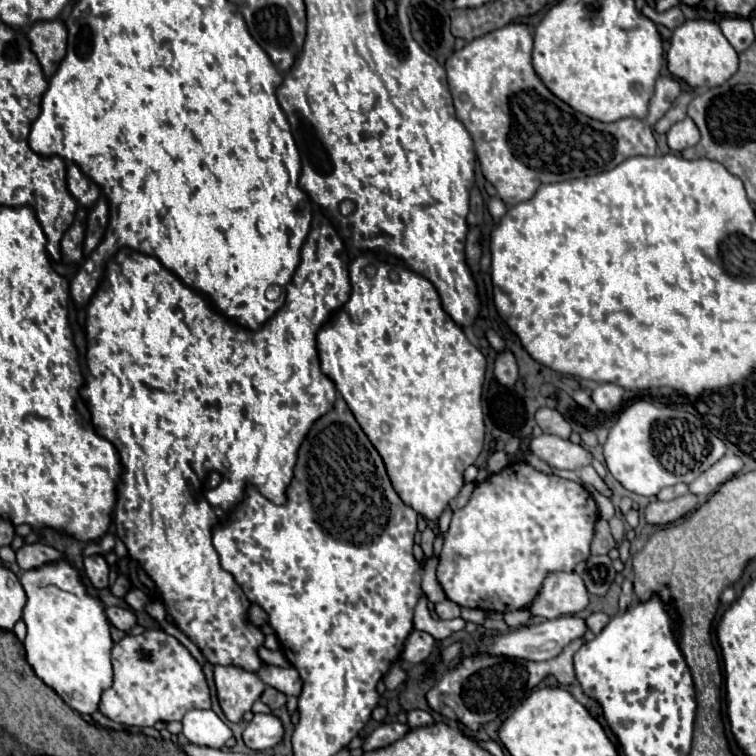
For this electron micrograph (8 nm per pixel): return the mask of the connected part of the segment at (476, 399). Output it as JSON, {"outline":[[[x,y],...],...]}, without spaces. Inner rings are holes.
{"outline":[[[366,250],[350,264],[350,284],[352,284],[352,292],[350,292],[348,302],[340,310],[336,310],[318,332],[318,350],[320,350],[322,370],[324,370],[324,374],[328,374],[334,380],[338,392],[346,400],[354,418],[358,420],[362,430],[368,434],[370,442],[376,446],[376,450],[384,458],[388,476],[392,478],[392,484],[396,486],[396,492],[400,494],[400,498],[404,498],[404,502],[408,506],[412,506],[418,514],[422,514],[426,520],[436,520],[444,512],[448,502],[452,502],[458,496],[458,492],[464,484],[464,478],[462,478],[464,470],[476,462],[476,458],[480,456],[482,446],[484,446],[482,384],[484,384],[484,372],[486,372],[486,358],[482,356],[482,352],[476,346],[472,346],[468,342],[462,328],[444,312],[438,292],[432,286],[432,282],[428,282],[424,276],[408,270],[406,266],[392,266],[388,262],[378,260],[378,252]]]}

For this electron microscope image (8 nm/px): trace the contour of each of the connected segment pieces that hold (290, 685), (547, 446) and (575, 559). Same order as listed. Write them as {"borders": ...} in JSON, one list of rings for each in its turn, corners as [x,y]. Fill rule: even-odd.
{"borders":[[[[262,664],[262,668],[256,670],[256,676],[264,684],[284,692],[286,696],[298,696],[300,694],[302,682],[300,682],[300,676],[294,668],[280,668],[280,666],[272,666],[272,664]]],[[[550,434],[532,438],[528,450],[540,460],[544,460],[548,466],[558,470],[578,470],[592,462],[592,454],[584,446],[572,444],[570,440],[562,440]]],[[[524,462],[510,464],[502,472],[480,482],[474,488],[468,504],[460,510],[454,510],[440,552],[440,564],[436,572],[438,582],[446,596],[458,606],[496,612],[526,608],[550,572],[572,572],[578,562],[590,556],[596,516],[596,504],[580,484],[558,476],[546,476]]]]}

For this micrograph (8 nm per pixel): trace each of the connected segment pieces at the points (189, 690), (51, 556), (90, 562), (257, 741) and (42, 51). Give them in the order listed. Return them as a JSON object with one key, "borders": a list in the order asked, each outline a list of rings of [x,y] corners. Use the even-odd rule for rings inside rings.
{"borders":[[[[146,630],[142,634],[126,634],[112,648],[114,682],[102,692],[98,712],[124,724],[146,728],[156,722],[182,720],[188,710],[210,708],[210,688],[198,660],[174,636],[164,630]]],[[[40,542],[24,544],[20,550],[16,550],[16,562],[22,570],[32,570],[42,566],[42,562],[54,562],[58,558],[62,558],[62,552]]],[[[100,554],[86,556],[84,558],[84,570],[86,570],[86,576],[94,588],[106,588],[108,586],[108,572],[110,570],[108,570],[104,556],[100,556]]],[[[254,714],[242,736],[248,748],[266,750],[284,738],[284,724],[276,714]]],[[[60,20],[36,22],[28,32],[28,42],[42,66],[44,78],[46,80],[52,78],[52,74],[56,72],[56,66],[62,62],[64,50],[66,50],[64,24]]]]}

